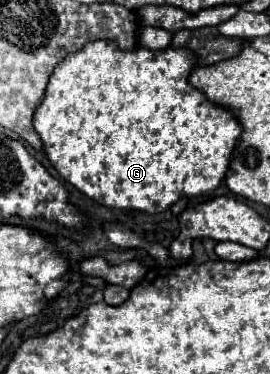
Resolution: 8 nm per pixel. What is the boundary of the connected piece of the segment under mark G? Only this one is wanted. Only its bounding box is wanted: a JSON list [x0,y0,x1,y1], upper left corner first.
[32,42,242,214]

